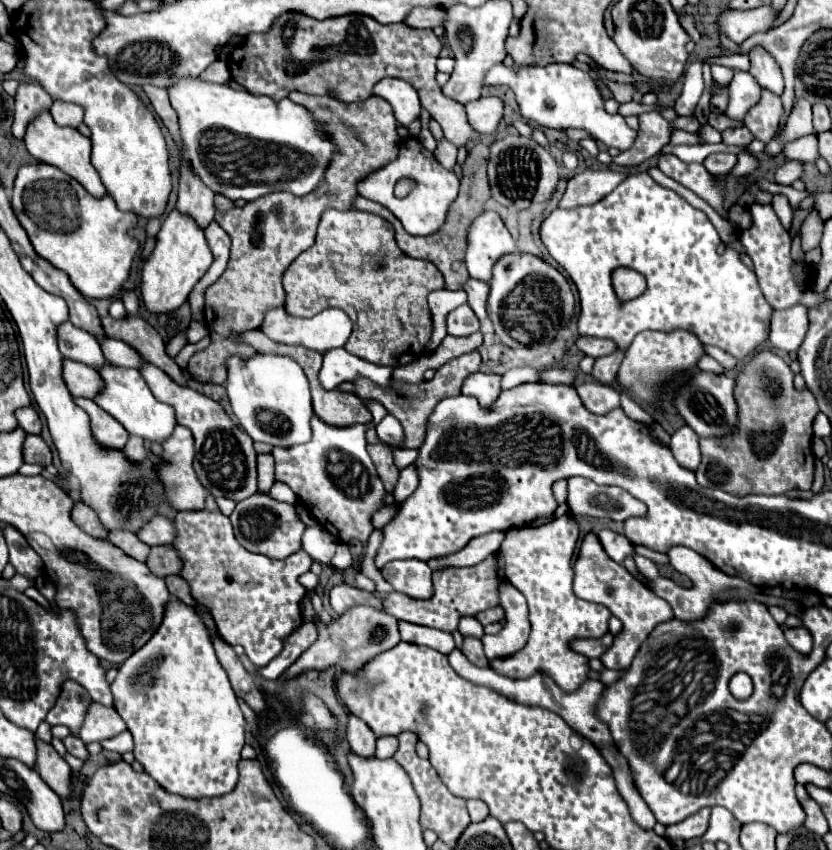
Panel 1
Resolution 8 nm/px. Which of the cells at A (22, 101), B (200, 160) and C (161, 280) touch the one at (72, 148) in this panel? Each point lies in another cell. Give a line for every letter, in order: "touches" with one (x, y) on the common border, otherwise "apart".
A: touches (31, 121)
B: apart
C: apart

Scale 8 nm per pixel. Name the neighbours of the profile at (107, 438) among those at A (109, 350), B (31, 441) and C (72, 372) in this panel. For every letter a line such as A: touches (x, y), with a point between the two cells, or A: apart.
A: apart
B: apart
C: touches (85, 398)

